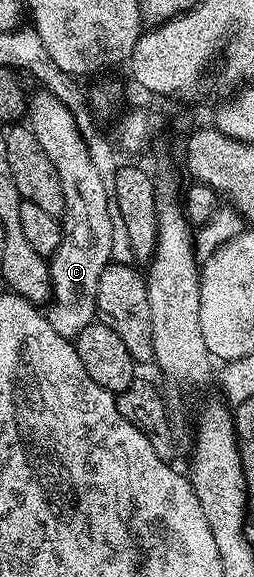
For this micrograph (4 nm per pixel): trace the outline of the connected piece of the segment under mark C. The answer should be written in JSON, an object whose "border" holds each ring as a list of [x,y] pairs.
{"border":[[[37,92],[28,99],[27,125],[35,140],[39,140],[39,148],[47,152],[47,160],[55,164],[63,188],[62,236],[59,248],[48,259],[51,301],[47,306],[47,317],[59,336],[73,340],[97,318],[95,292],[99,288],[99,276],[111,265],[111,216],[107,213],[107,200],[111,195],[103,188],[102,177],[76,128],[75,116],[55,96]]]}

